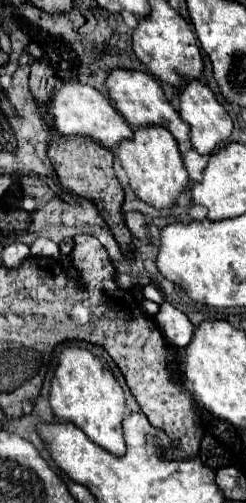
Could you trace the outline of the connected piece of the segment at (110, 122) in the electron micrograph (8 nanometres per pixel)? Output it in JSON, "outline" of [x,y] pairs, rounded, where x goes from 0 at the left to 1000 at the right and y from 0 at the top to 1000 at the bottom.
{"outline":[[[252,167],[211,183],[211,195],[187,207],[187,223],[211,235],[211,258],[244,270],[350,270],[398,286],[480,286],[504,274],[537,270],[537,254],[463,223],[463,211],[431,191],[415,191],[390,175],[341,167]]]}

